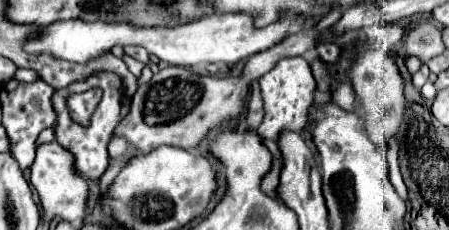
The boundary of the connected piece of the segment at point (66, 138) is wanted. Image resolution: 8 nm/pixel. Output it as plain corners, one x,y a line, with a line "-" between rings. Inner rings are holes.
101,71
101,73
95,73
91,75
89,79
81,81
81,83
71,83
67,89
59,89
55,91
53,95
53,103
55,103
55,111
57,111
57,125
55,125
55,137
57,141
67,147
73,157
75,157
75,169
85,177
85,179
91,179
91,181
97,181
107,165
109,165
109,153
107,153
107,143
109,139
113,137
113,129
117,127
117,123
121,121
121,99
123,99
123,83
121,79
115,75
115,73
109,73
109,71
-
101,87
103,91
103,97
95,109
95,113
91,115
89,119
89,125
79,125
77,121
69,119
69,107
67,107
67,99
69,95
75,95
75,93
83,93
83,91
89,90
89,88

